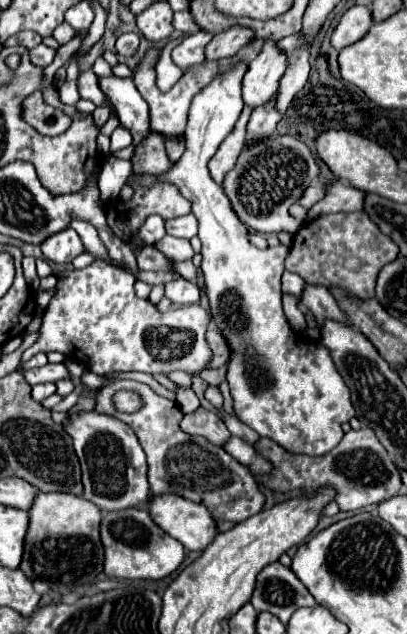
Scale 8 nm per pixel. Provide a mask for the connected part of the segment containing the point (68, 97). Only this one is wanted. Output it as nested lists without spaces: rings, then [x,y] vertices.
[[[75,81],[63,83],[63,85],[59,87],[59,97],[61,97],[61,101],[65,101],[65,105],[75,105],[75,103],[79,101],[79,95],[77,95]]]

